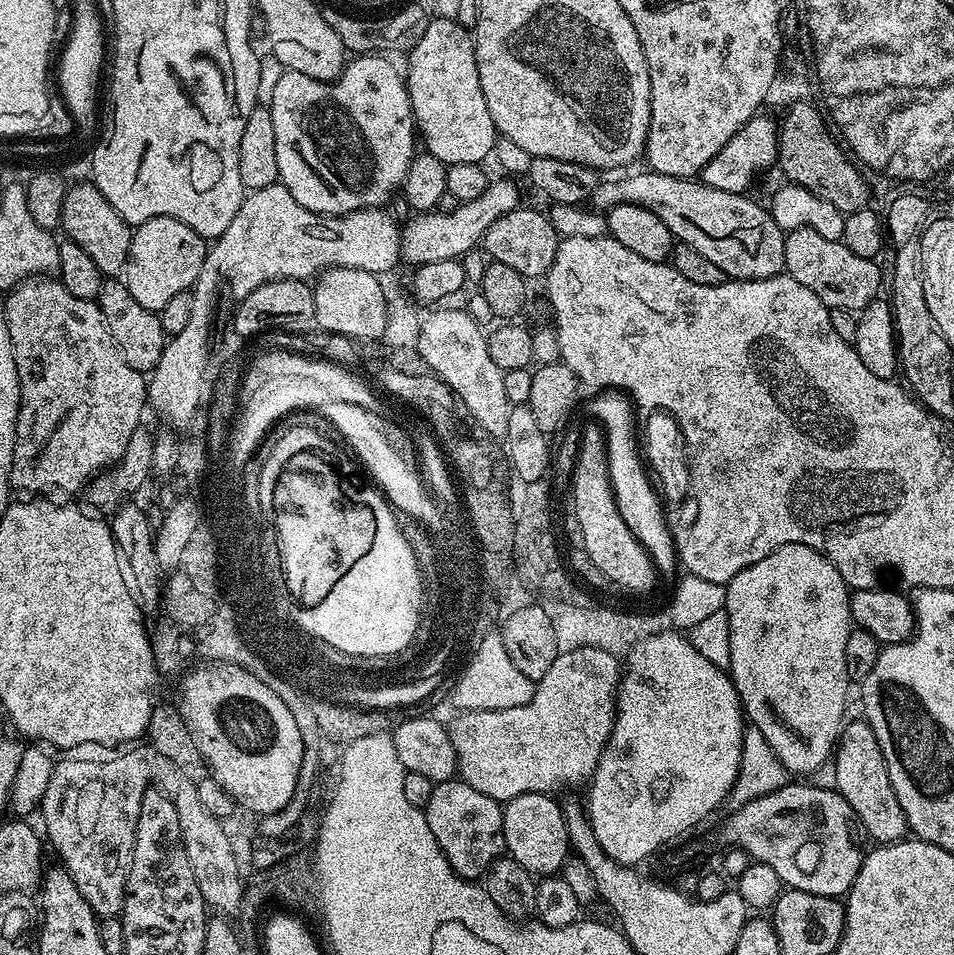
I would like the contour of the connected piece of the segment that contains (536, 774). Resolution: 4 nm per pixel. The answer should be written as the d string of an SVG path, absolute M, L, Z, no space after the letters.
M578 648L556 655L550 670L546 670L544 677L535 685L530 702L526 702L522 706L503 708L502 710L461 711L459 713L460 717L448 728L450 742L454 742L454 754L456 755L459 779L464 780L470 786L474 786L474 790L486 794L486 798L494 798L501 802L513 800L518 798L518 794L526 794L527 792L556 794L559 788L576 788L579 784L581 786L587 785L591 781L600 761L600 756L604 753L604 747L608 744L608 739L612 733L612 723L616 720L616 694L620 687L621 675L622 664L616 654L594 648Z

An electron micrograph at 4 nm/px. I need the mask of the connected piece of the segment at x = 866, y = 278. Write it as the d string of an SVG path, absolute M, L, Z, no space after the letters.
M799 228L784 238L784 272L794 277L806 290L814 290L828 309L845 308L856 314L880 292L880 268L876 260L858 258L843 242L822 238L818 230Z

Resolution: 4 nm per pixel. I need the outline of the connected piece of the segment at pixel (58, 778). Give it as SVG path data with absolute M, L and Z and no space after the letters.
M86 742L67 749L61 755L64 757L55 761L49 786L38 809L38 816L44 819L42 832L47 843L52 843L53 850L60 855L59 863L64 871L74 878L78 892L100 918L116 918L121 915L143 794L164 772L165 765L155 749L152 746L146 748L145 752L139 752L136 746Z

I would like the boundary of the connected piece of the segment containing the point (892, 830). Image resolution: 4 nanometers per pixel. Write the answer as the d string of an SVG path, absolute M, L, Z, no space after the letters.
M849 719L845 723L839 741L834 749L834 767L836 770L835 791L854 810L861 829L877 845L895 844L909 835L906 814L898 806L898 794L890 786L890 774L886 770L886 758L878 746L878 738L867 720Z

